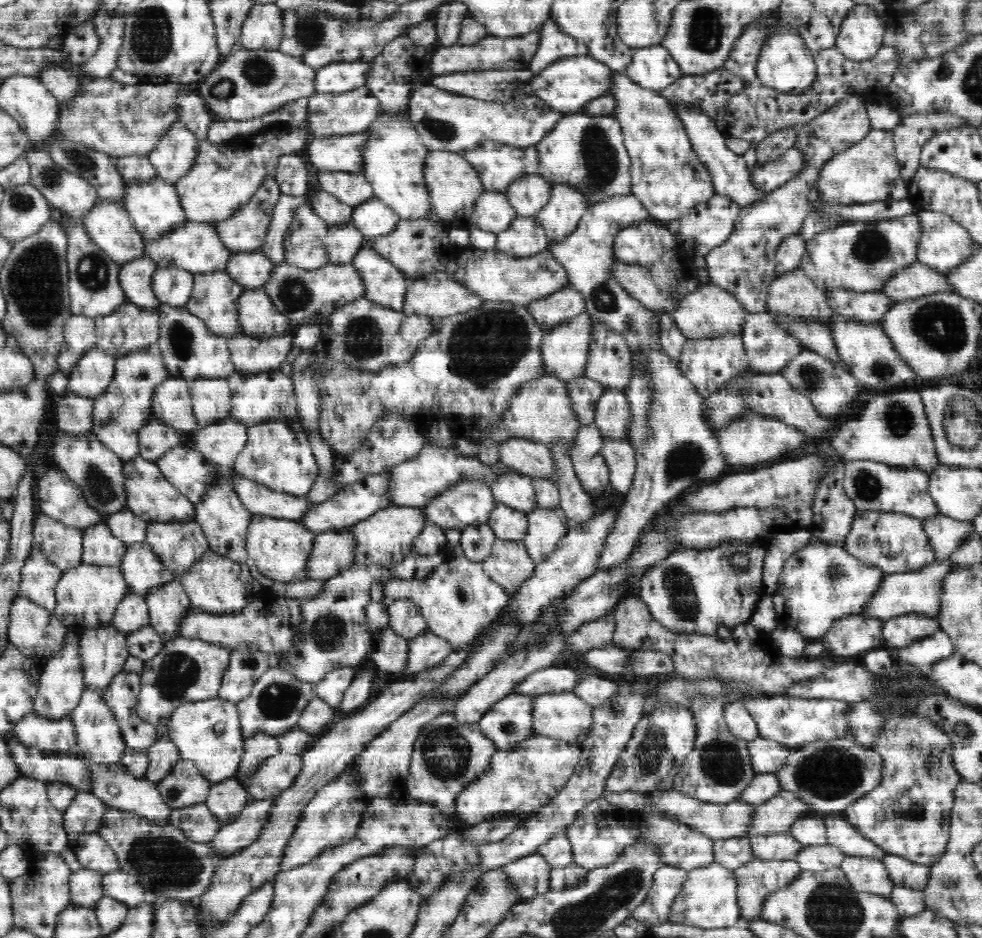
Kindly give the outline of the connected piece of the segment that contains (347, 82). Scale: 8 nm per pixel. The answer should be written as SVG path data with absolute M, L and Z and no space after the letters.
M340 61L317 69L316 93L343 93L364 86L368 80L370 61Z

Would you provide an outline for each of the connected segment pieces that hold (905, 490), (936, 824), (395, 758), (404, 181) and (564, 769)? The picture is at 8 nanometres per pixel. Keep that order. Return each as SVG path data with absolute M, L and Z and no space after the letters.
M873 460L844 461L843 487L859 511L884 511L924 521L940 515L940 507L928 493L930 475L920 469L893 467Z
M888 714L886 717L886 723L884 723L884 728L880 732L880 736L876 738L874 742L873 750L882 757L883 761L883 772L882 781L877 788L872 789L867 792L864 796L861 796L858 800L849 804L842 812L846 814L847 819L850 821L852 826L856 827L856 830L862 834L862 836L867 837L868 840L872 841L879 848L885 851L885 855L896 855L904 857L905 859L911 860L916 864L924 864L931 867L936 864L937 860L944 855L949 842L949 832L950 832L950 819L952 807L955 801L955 789L956 786L962 781L960 775L954 768L954 761L952 760L952 741L948 737L948 734L944 733L940 728L937 728L930 720L918 716L898 716L898 714Z
M428 700L415 704L410 711L401 715L394 723L376 736L368 747L355 757L355 771L359 776L360 789L371 797L384 797L395 794L401 790L402 785L409 776L411 766L411 756L413 754L414 744L425 724L429 724L443 713L454 713L455 705L459 700Z
M383 111L366 131L368 142L364 148L364 173L374 189L374 197L384 201L400 215L400 219L426 219L430 216L430 193L424 183L424 162L429 150L419 139L418 131L409 118L389 116Z
M536 735L512 751L498 751L492 757L488 771L456 796L455 814L458 820L476 825L494 821L502 814L516 813L522 817L520 822L523 824L530 814L538 812L568 784L578 764L580 750L568 742Z

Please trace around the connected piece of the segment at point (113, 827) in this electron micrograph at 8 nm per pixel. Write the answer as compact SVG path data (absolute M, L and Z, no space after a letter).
M114 807L106 810L97 832L116 854L119 869L136 877L148 896L161 894L166 898L195 902L210 888L218 864L227 858L208 843L189 840L175 826L154 825L139 814Z

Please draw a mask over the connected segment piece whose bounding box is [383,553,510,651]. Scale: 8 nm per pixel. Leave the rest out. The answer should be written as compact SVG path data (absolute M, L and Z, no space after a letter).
M462 553L456 554L450 560L445 560L424 580L398 580L396 578L396 580L386 582L383 591L390 601L406 599L417 604L417 607L420 608L421 613L427 620L429 632L446 639L452 645L454 651L466 648L476 637L479 637L492 624L493 620L499 616L510 598L504 588L486 574L480 561L470 560Z

